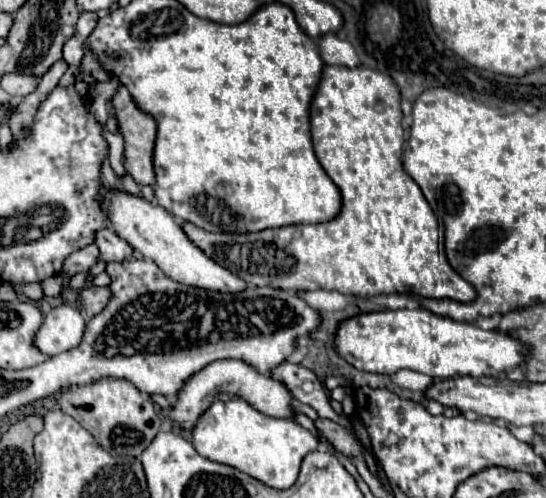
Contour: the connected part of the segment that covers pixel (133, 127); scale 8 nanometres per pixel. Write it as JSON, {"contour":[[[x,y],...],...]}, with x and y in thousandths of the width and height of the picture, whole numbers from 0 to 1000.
{"contour":[[[220,173],[212,189],[201,197],[212,245],[216,245],[216,269],[227,277],[227,337],[231,345],[249,361],[249,369],[282,369],[282,337],[278,337],[278,297],[286,277],[286,245],[253,221],[253,213],[242,205],[242,193],[231,173]]]}

